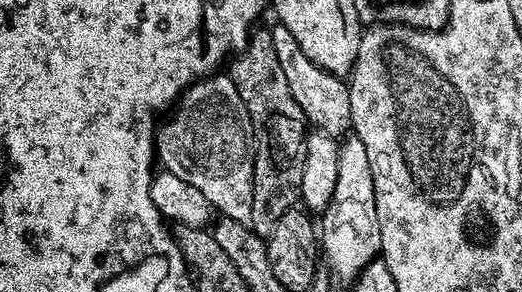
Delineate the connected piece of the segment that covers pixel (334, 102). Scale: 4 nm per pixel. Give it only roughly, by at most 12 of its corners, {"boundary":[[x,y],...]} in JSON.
{"boundary":[[270,30],[288,89],[307,123],[345,135],[349,85],[304,56],[292,32]]}

